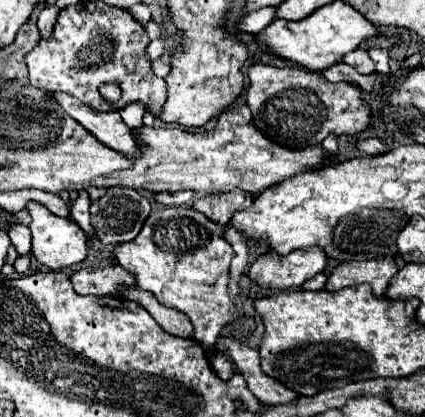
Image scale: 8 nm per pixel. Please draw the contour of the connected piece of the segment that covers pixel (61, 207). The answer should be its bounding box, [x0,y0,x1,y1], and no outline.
[24,189,70,217]

